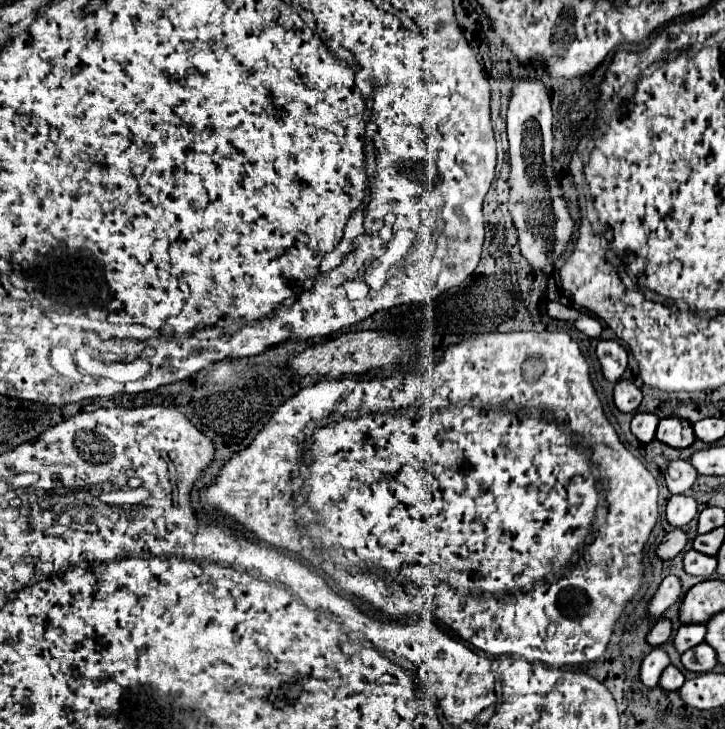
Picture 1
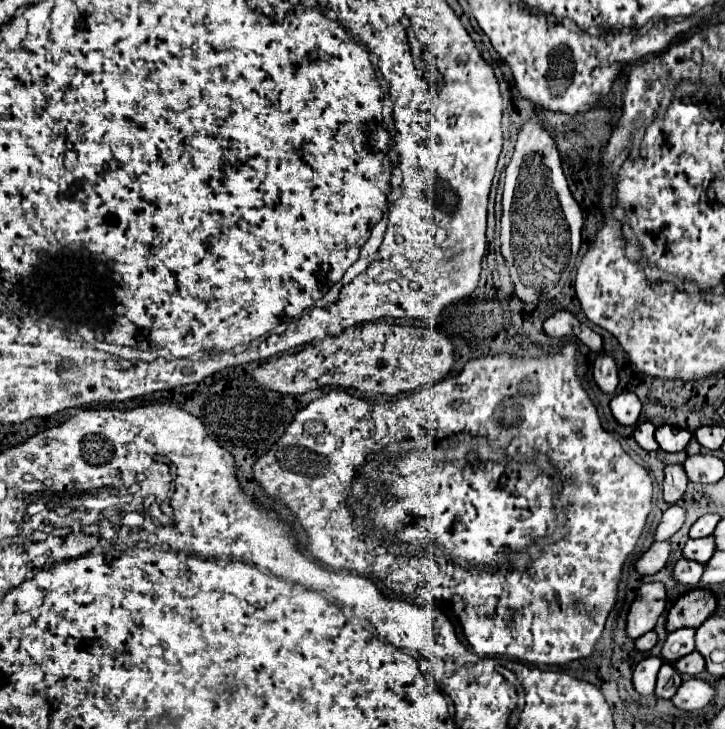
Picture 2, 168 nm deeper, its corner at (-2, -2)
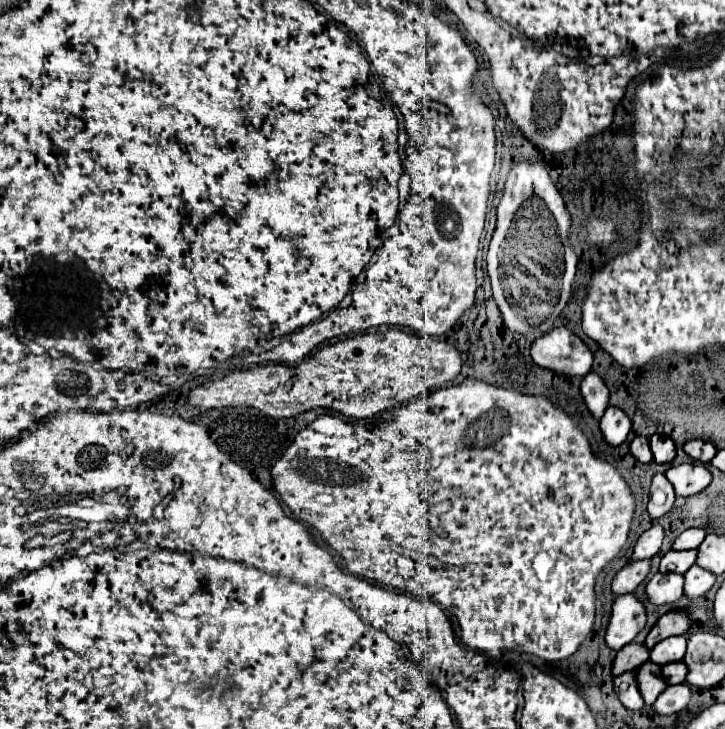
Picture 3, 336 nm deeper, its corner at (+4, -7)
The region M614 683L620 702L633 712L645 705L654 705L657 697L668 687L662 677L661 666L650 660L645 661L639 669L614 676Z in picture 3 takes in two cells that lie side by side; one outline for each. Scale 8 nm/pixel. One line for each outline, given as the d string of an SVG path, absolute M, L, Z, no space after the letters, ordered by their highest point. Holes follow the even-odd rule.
M648 660L636 669L636 674L638 689L646 705L654 705L657 697L668 687L667 681L662 677L661 666Z
M636 670L614 676L614 683L618 698L626 709L636 712L646 705L638 689Z

